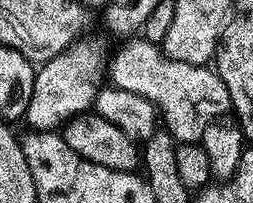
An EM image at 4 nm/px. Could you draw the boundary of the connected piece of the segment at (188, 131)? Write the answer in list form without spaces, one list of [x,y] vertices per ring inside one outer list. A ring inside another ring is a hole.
[[[132,37],[123,43],[108,67],[111,86],[148,100],[159,116],[161,113],[165,130],[176,138],[177,144],[199,143],[210,123],[231,110],[229,90],[213,68],[174,61],[164,54],[159,44],[143,37]]]

